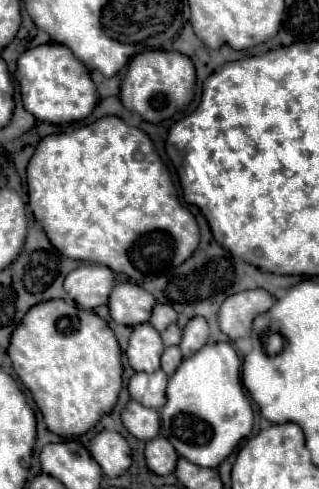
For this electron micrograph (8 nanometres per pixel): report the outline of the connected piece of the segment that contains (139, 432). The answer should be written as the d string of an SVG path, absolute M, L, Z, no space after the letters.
M130 400L120 412L124 428L138 440L150 440L158 436L160 430L160 414L156 408L146 408L134 400Z

